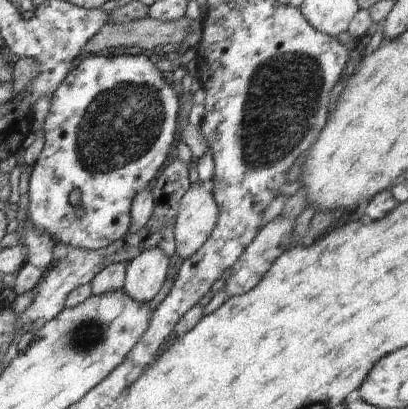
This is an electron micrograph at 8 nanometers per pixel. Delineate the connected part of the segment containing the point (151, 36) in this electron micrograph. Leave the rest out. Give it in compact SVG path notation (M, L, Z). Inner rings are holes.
M149 16L126 24L106 23L83 48L83 54L94 55L105 48L140 46L154 49L165 44L182 44L192 21L182 17L176 22L162 22Z

